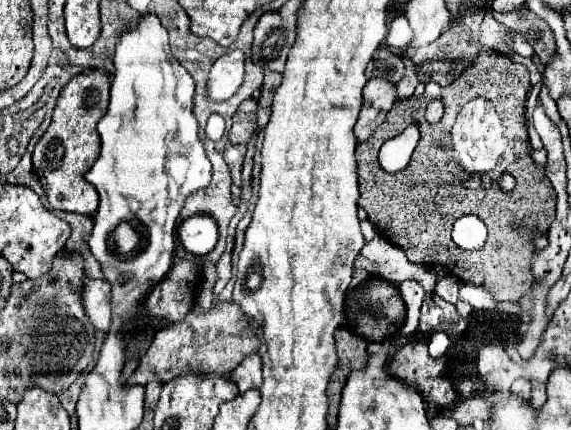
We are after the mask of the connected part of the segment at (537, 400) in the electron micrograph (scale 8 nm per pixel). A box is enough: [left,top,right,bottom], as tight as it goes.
[532,381,546,407]

